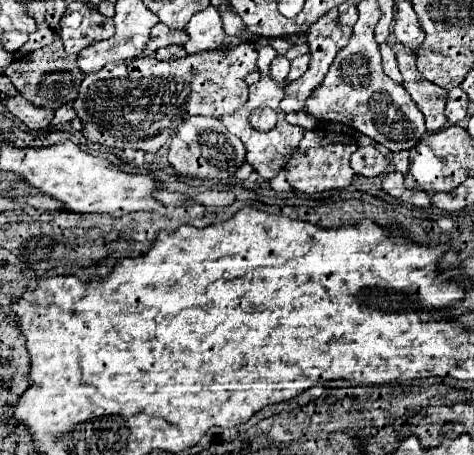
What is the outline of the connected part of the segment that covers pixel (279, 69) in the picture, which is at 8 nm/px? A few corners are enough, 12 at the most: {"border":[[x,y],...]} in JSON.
{"border":[[277,56],[271,62],[269,76],[283,84],[289,74],[289,60]]}

